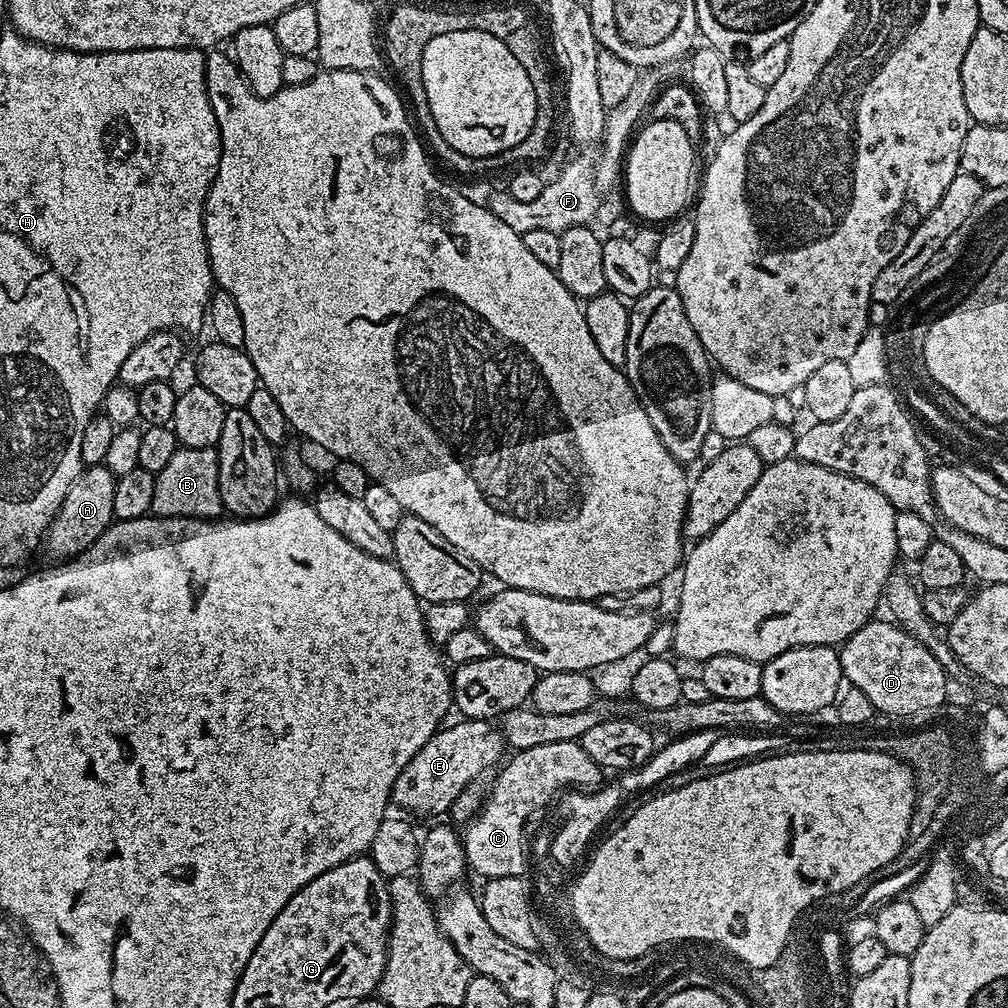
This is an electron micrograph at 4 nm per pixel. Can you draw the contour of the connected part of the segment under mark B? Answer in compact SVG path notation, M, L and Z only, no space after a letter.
M177 447L174 458L156 473L152 512L157 516L189 516L195 520L215 520L224 512L218 490L220 459L215 448Z

